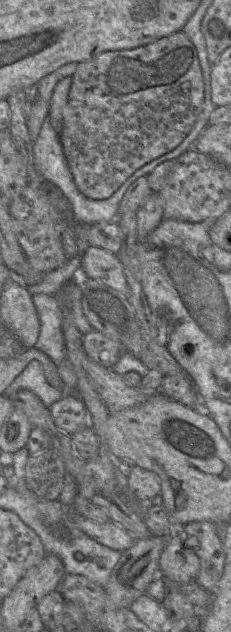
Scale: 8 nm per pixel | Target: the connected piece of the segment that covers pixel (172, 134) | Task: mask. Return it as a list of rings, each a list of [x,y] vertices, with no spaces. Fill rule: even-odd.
[[[182,30],[134,49],[107,51],[78,63],[72,75],[59,140],[77,188],[88,198],[110,197],[137,169],[177,147],[197,121],[204,83],[197,51]]]

